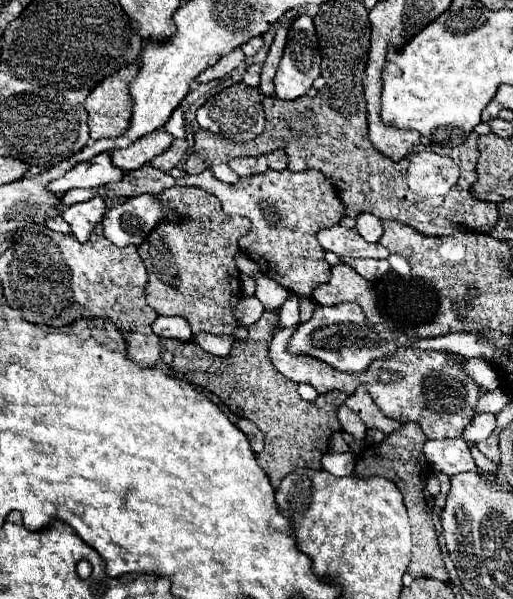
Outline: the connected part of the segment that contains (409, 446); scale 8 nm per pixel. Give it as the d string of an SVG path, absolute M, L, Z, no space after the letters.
M405 423L399 431L391 433L385 437L383 443L365 447L363 453L357 455L355 461L355 477L385 477L397 485L397 489L403 495L407 513L409 513L409 523L411 523L411 533L413 533L413 549L411 549L411 563L407 567L407 573L417 579L417 577L431 577L439 581L449 581L443 557L441 557L441 545L439 545L439 535L433 525L433 497L427 491L427 479L433 475L425 455L423 455L423 445L427 437L421 431L417 423Z

